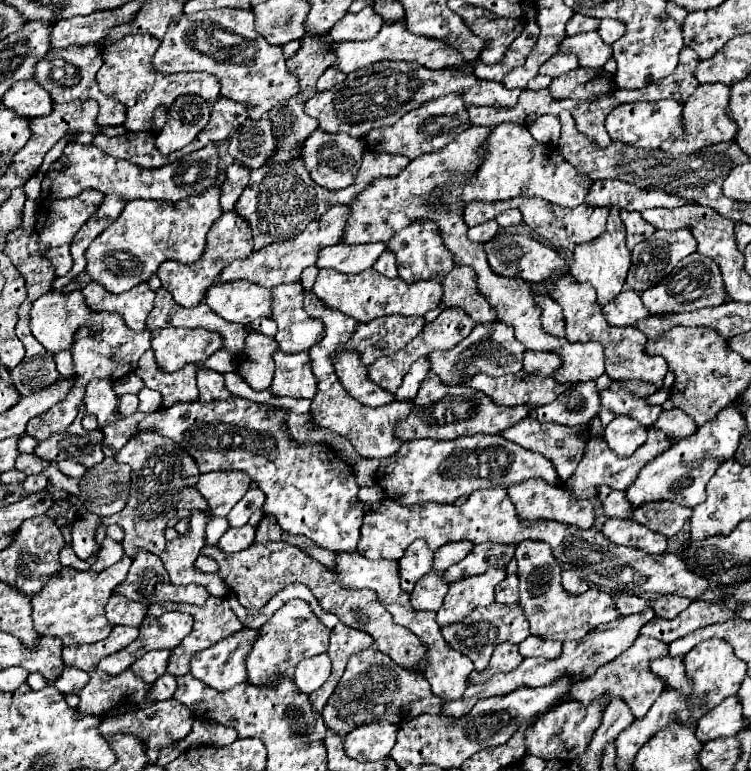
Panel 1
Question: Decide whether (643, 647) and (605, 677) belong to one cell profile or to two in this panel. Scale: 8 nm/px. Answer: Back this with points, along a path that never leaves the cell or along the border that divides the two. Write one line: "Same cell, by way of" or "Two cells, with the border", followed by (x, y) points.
Same cell, by way of (624, 671)

